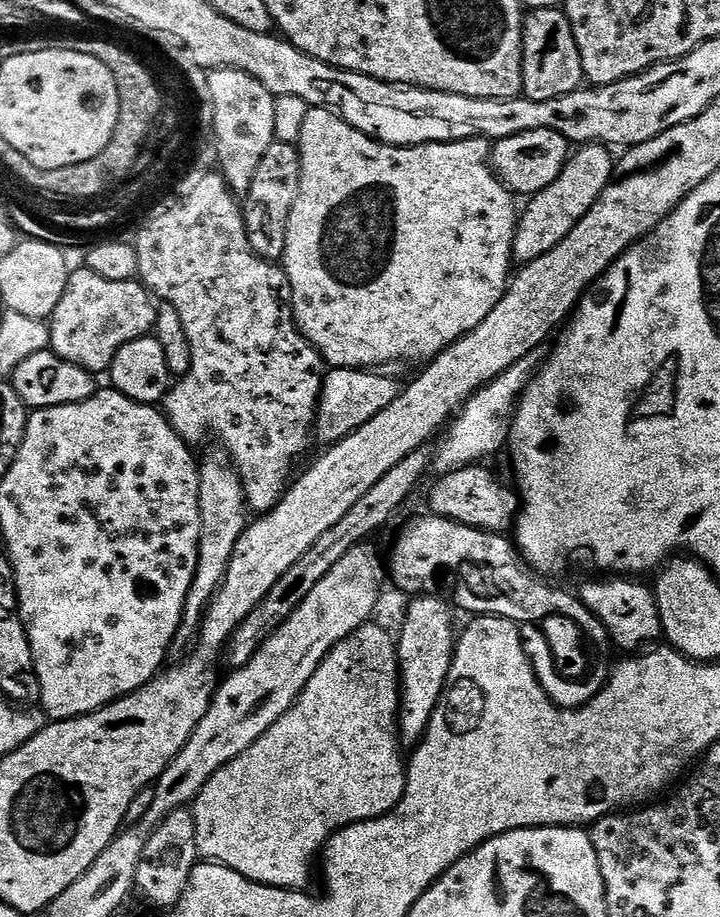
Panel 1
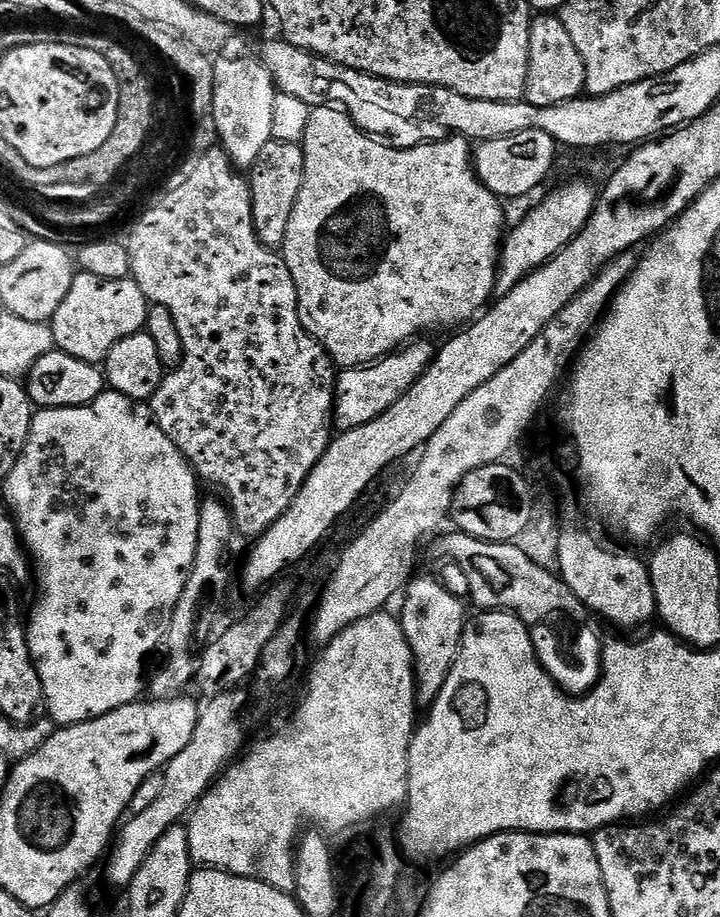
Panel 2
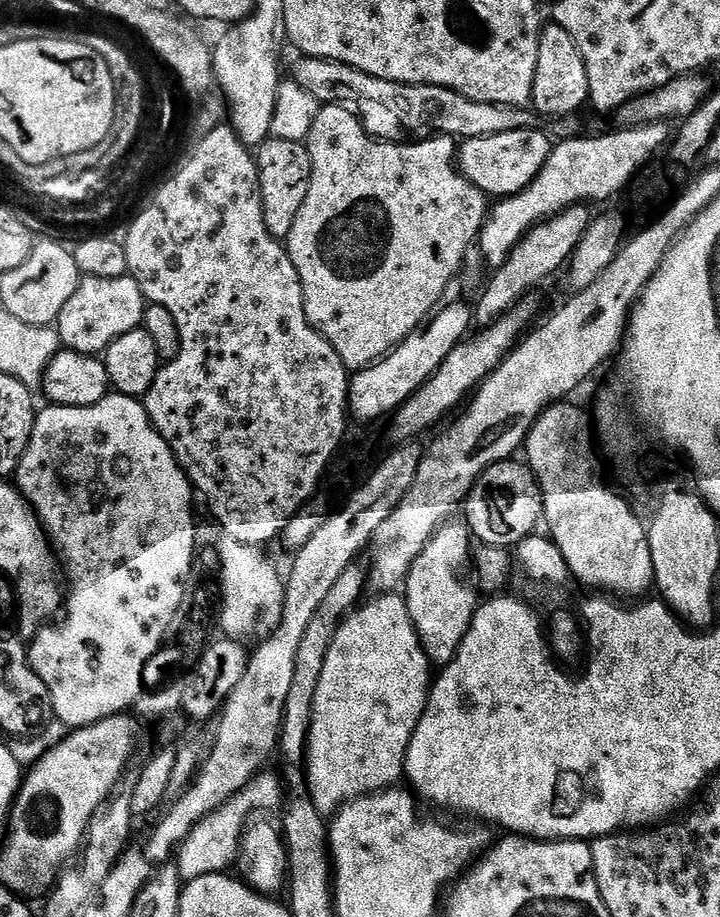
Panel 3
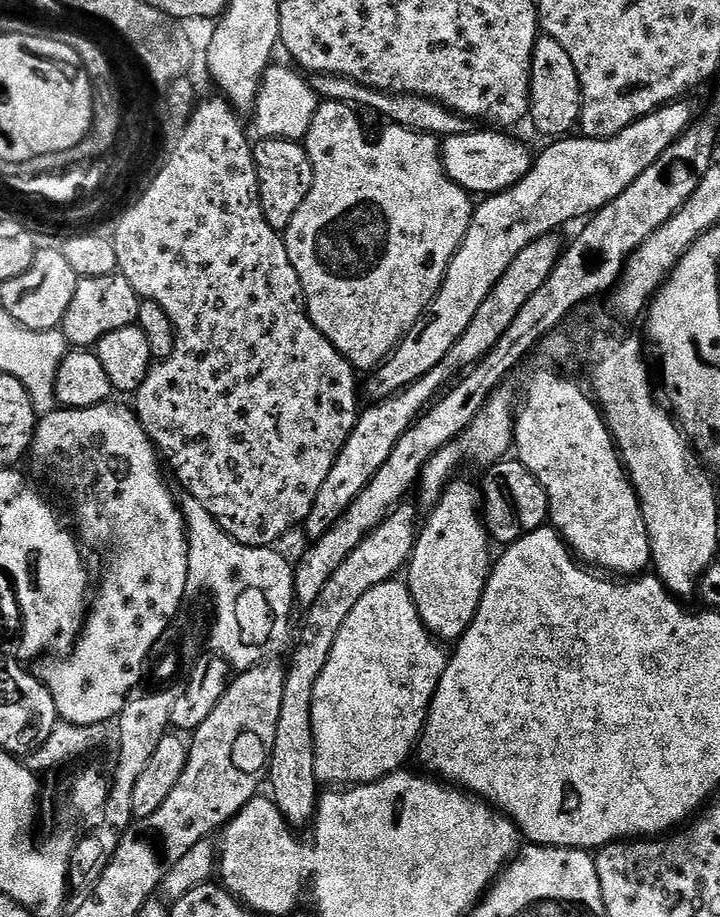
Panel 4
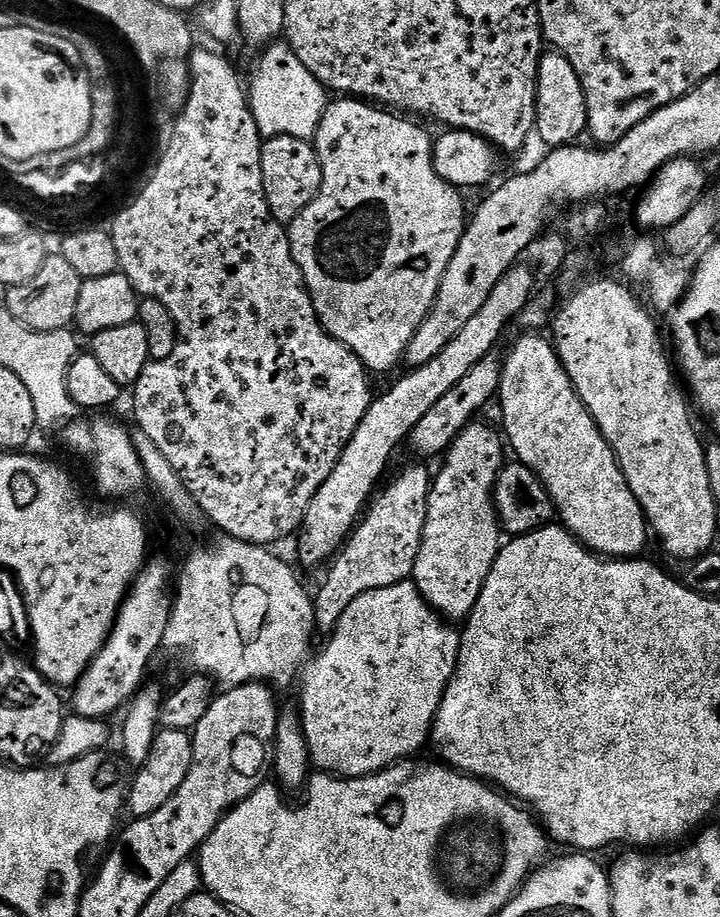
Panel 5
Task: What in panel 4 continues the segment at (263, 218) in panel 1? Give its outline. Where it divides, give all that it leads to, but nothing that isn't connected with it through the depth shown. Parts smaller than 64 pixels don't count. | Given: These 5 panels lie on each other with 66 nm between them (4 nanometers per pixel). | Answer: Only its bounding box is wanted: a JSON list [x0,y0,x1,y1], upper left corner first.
[252,139,314,234]

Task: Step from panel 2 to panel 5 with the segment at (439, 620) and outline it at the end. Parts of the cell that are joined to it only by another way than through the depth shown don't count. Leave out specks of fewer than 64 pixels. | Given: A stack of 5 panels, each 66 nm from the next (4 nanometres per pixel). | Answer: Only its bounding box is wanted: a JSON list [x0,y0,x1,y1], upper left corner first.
[411,422,506,621]

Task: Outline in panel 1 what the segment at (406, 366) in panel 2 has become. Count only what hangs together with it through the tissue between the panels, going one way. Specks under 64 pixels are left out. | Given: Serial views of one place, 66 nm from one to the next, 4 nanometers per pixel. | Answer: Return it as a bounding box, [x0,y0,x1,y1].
[314,368,401,446]

